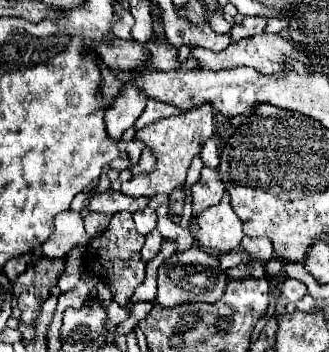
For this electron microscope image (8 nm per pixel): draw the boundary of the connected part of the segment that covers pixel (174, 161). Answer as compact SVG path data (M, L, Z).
M198 106L194 110L186 110L180 116L170 116L162 118L158 122L148 124L146 128L138 130L134 134L136 140L142 140L150 150L152 156L156 158L156 166L148 174L134 176L130 182L122 182L120 192L124 196L156 196L156 194L170 194L172 190L180 188L186 180L188 166L196 154L200 154L200 140L206 140L214 134L214 122L212 122L212 110L210 106Z

